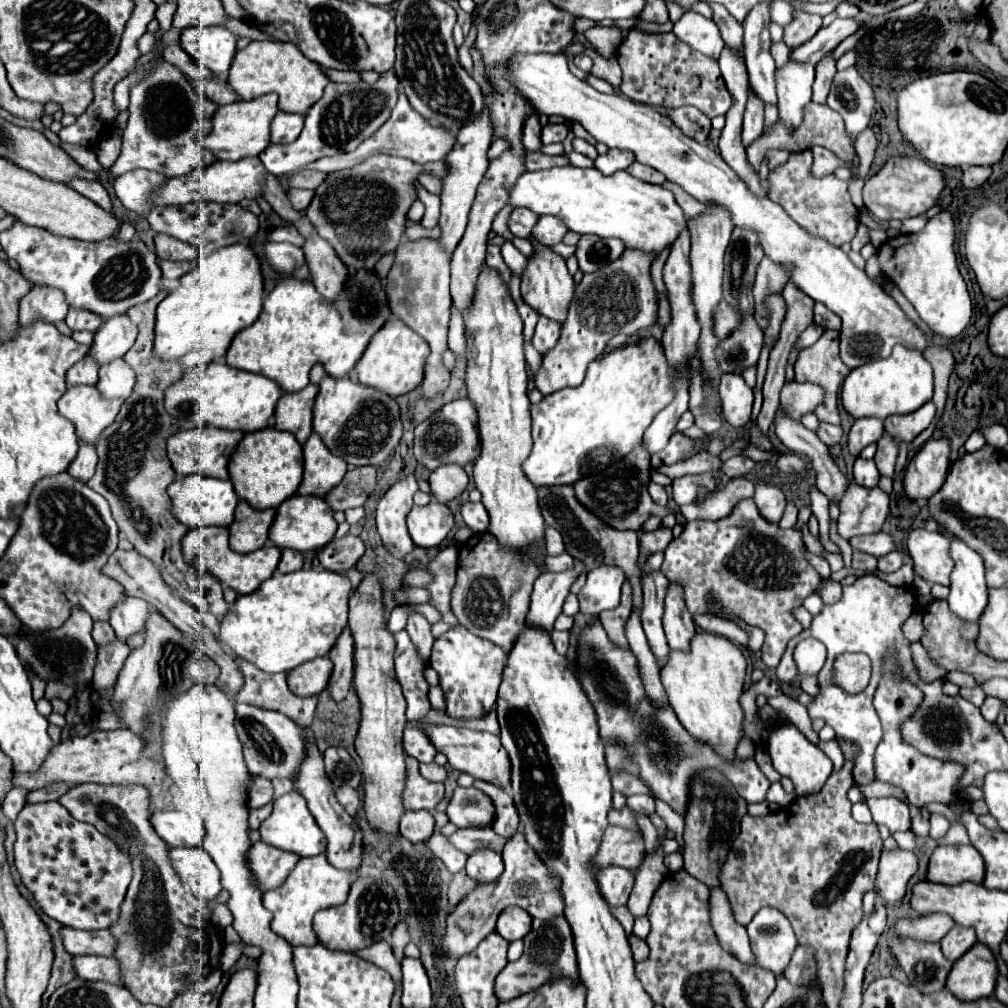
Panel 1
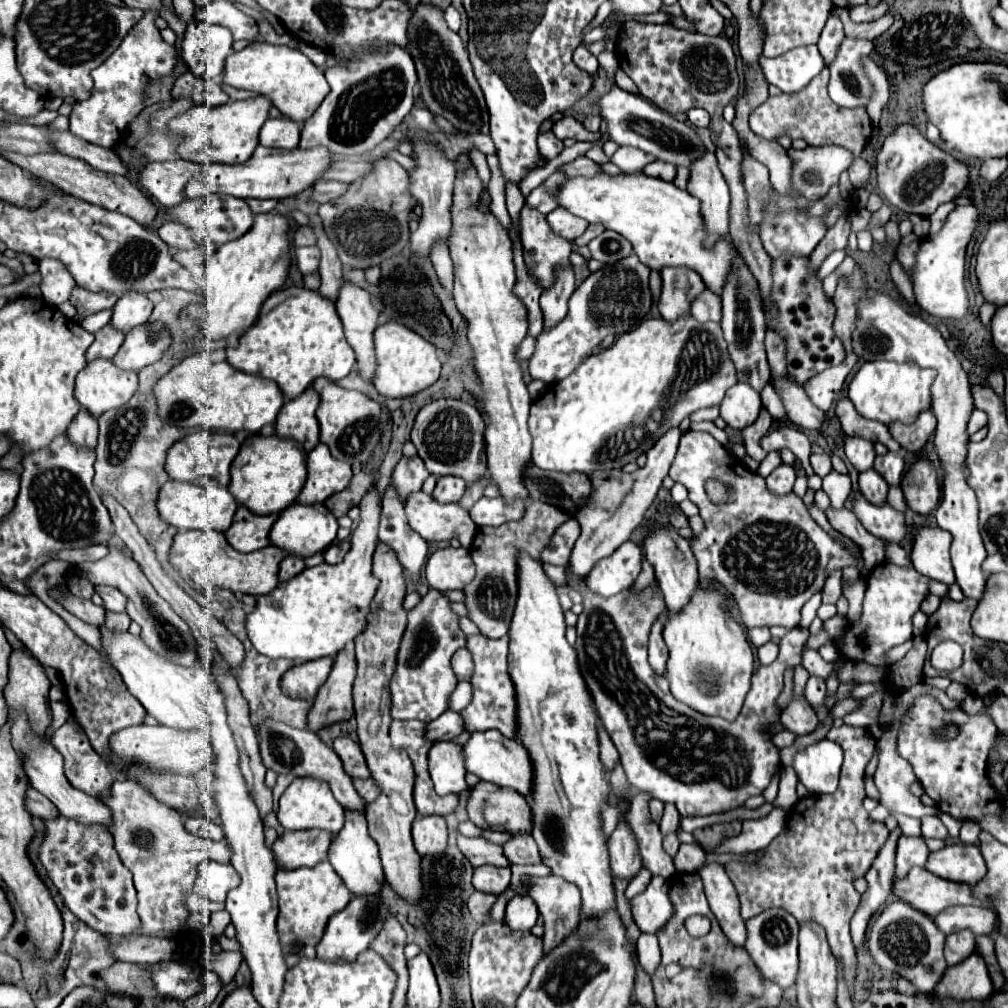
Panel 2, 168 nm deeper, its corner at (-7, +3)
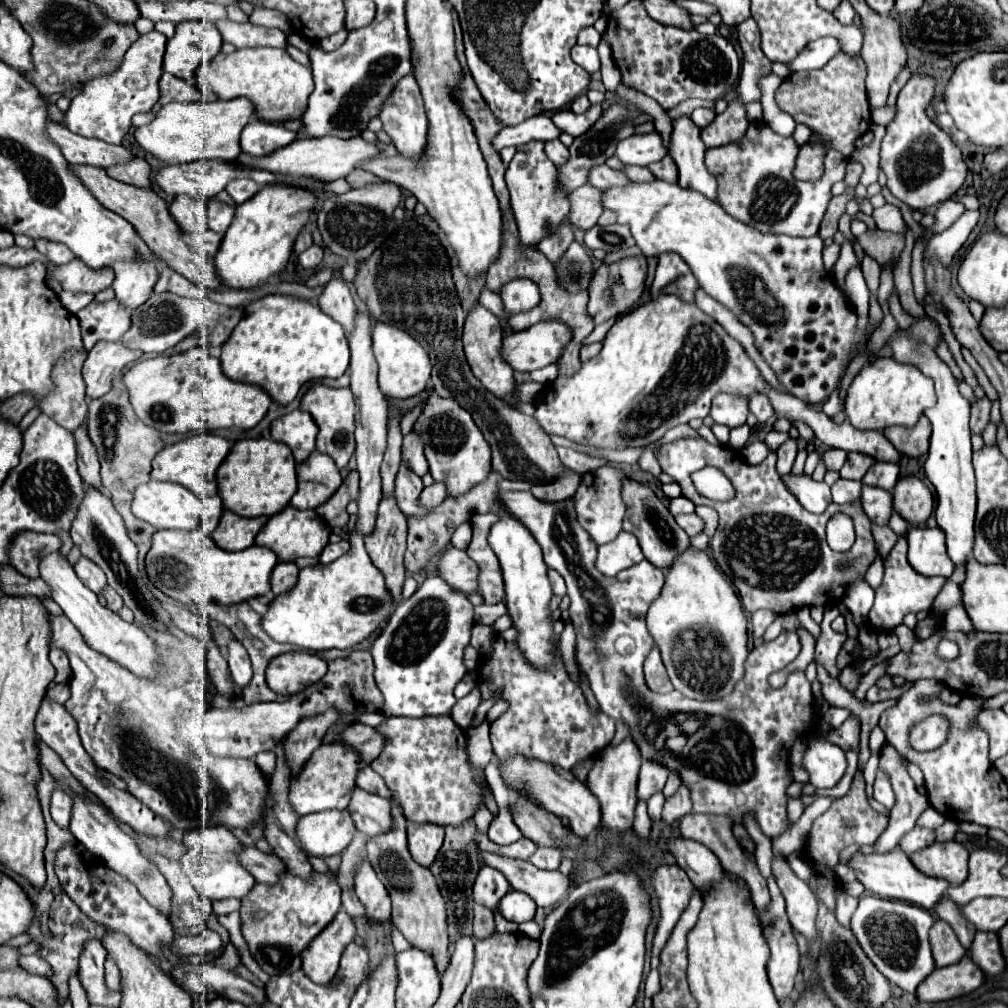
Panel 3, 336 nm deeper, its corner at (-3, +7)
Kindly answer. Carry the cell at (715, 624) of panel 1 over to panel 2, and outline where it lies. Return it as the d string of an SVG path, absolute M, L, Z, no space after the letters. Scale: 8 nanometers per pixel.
M750 628L748 638L758 648L758 646L762 646L762 644L766 644L770 640L770 632L768 632L768 628Z

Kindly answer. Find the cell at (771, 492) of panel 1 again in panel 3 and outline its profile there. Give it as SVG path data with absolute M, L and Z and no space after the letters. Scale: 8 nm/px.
M788 438L788 440L776 450L776 454L778 454L776 470L778 470L780 476L786 474L786 472L790 472L792 464L794 464L794 458L796 458L796 452L798 452L798 442L796 442L794 438Z

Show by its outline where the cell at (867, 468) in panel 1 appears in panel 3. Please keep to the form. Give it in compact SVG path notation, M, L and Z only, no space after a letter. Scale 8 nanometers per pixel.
M862 488L860 500L862 500L864 512L874 524L878 526L888 524L892 516L892 494L890 492L882 492L882 488Z

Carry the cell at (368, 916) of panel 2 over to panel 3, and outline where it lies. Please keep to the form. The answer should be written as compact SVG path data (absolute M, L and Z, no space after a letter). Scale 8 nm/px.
M340 910L334 920L310 942L310 948L302 950L302 972L314 980L316 984L328 984L336 972L338 972L338 962L340 962L340 956L342 956L342 950L346 948L346 944L350 944L354 940L354 934L356 934L356 928L354 928L354 922L352 918Z

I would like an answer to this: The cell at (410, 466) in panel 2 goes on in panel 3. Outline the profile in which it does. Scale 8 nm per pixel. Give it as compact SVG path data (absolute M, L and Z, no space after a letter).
M410 432L404 436L404 444L402 444L402 458L410 464L410 468L414 468L414 472L418 476L424 476L428 472L428 460L424 456L424 444L418 438L416 432Z

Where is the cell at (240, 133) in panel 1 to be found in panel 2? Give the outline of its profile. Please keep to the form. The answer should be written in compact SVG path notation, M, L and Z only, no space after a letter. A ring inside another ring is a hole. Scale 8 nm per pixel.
M254 96L254 98L242 100L242 102L228 102L218 108L200 104L200 106L194 106L190 112L184 112L182 116L176 116L174 120L170 120L170 130L182 132L186 136L186 140L182 142L182 148L178 150L178 152L182 152L184 160L200 162L200 164L206 164L206 162L208 164L210 162L242 164L254 154L256 146L260 144L260 140L258 140L260 128L268 120L270 108L272 108L272 100L268 96ZM204 132L206 132L206 136L204 136ZM196 152L206 154L206 156L196 156Z

